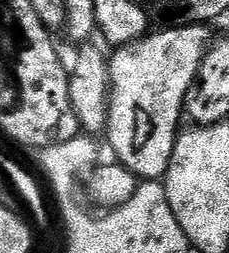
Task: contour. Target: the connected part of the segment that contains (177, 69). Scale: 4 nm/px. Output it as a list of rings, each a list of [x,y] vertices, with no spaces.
[[[178,23],[173,27],[162,27],[159,33],[154,31],[147,32],[145,37],[140,38],[138,41],[133,41],[131,45],[119,45],[109,54],[108,60],[110,63],[110,96],[108,98],[108,112],[106,114],[106,131],[104,134],[105,140],[110,140],[110,149],[115,153],[117,164],[123,165],[128,171],[132,171],[135,177],[139,179],[162,179],[165,178],[170,160],[172,159],[172,151],[174,150],[174,143],[178,140],[180,132],[180,124],[178,120],[183,120],[184,110],[186,107],[186,96],[188,91],[194,88],[198,79],[198,68],[204,59],[206,50],[211,44],[212,36],[205,24],[202,23]]]

